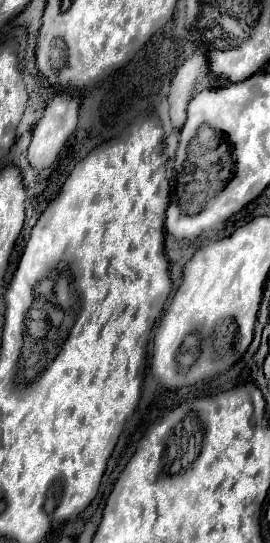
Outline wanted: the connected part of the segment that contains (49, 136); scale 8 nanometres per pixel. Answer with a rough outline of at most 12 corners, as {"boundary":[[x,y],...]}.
{"boundary":[[56,94],[32,130],[28,160],[44,170],[76,130],[80,96]]}

